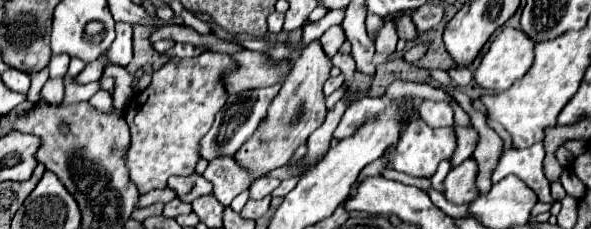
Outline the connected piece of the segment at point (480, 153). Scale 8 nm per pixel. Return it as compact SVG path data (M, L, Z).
M431 78L427 79L424 83L429 84L435 88L441 88L449 92L451 96L457 100L457 103L464 109L464 111L471 116L471 124L477 128L479 132L479 144L473 152L473 158L479 164L479 178L477 178L477 190L479 196L483 192L491 190L491 172L497 166L497 160L501 156L501 148L503 148L503 140L497 136L497 132L493 128L487 126L485 114L475 110L472 107L471 99L463 92L457 90L452 84L441 84L437 80Z

